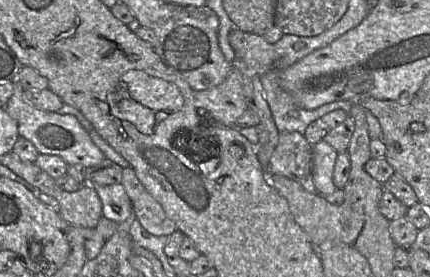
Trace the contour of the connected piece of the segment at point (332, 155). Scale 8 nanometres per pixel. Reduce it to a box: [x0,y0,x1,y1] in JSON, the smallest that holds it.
[312,141,339,197]

